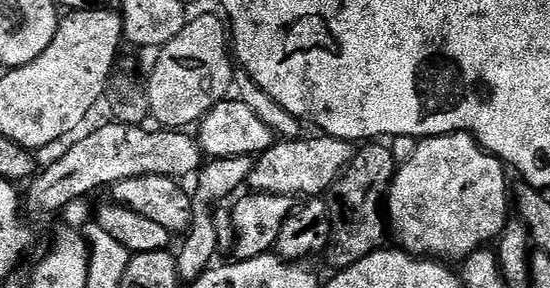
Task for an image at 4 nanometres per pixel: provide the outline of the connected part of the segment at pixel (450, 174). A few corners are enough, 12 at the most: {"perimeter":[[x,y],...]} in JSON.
{"perimeter":[[425,137],[386,217],[416,255],[463,259],[510,220],[504,162]]}

